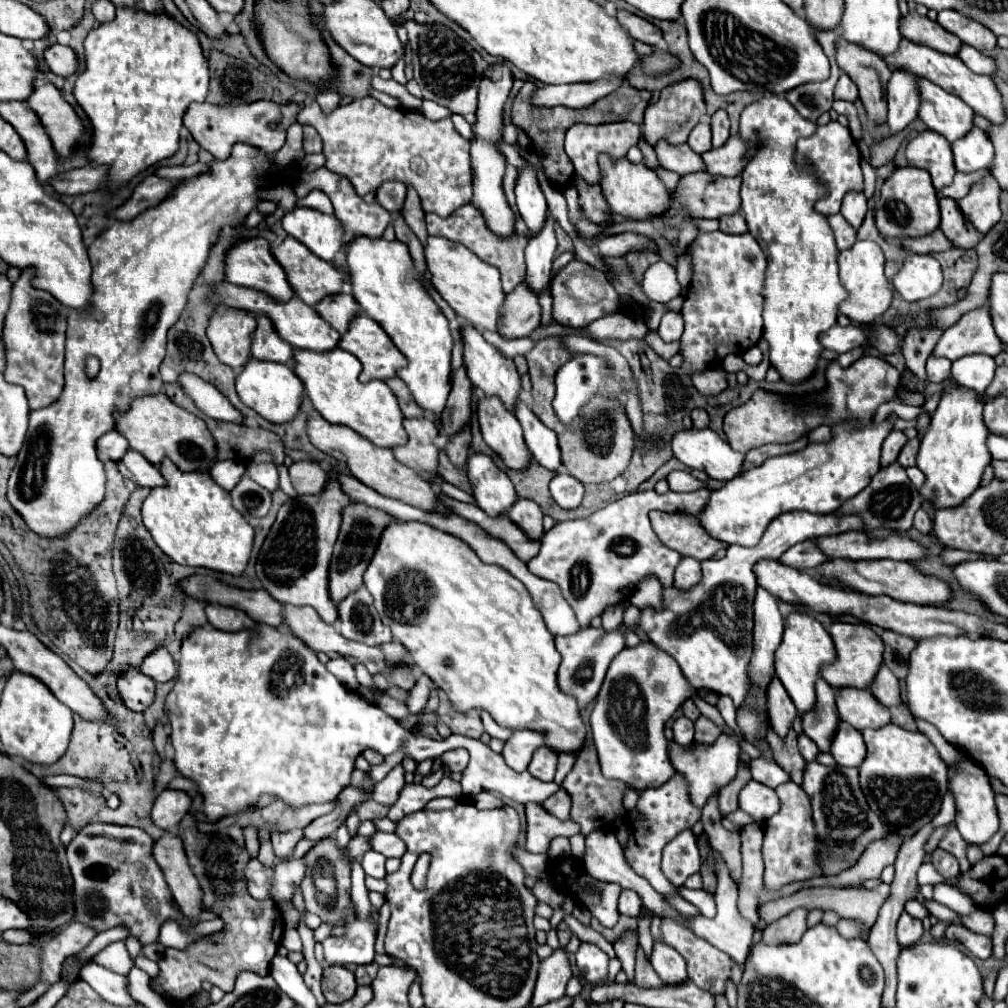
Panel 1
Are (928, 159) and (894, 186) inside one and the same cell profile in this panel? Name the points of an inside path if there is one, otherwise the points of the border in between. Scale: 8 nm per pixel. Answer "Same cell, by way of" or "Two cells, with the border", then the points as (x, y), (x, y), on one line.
Two cells, with the border (909, 166), (918, 167), (919, 169), (925, 169), (926, 172), (929, 172), (929, 175), (931, 176), (933, 182), (933, 187), (938, 192)

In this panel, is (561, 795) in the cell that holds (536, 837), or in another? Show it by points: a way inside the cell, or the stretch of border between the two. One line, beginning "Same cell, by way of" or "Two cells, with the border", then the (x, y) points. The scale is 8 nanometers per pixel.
Two cells, with the border (542, 804), (542, 806), (549, 813), (555, 815), (555, 817), (558, 817), (562, 820), (567, 820), (570, 818)

